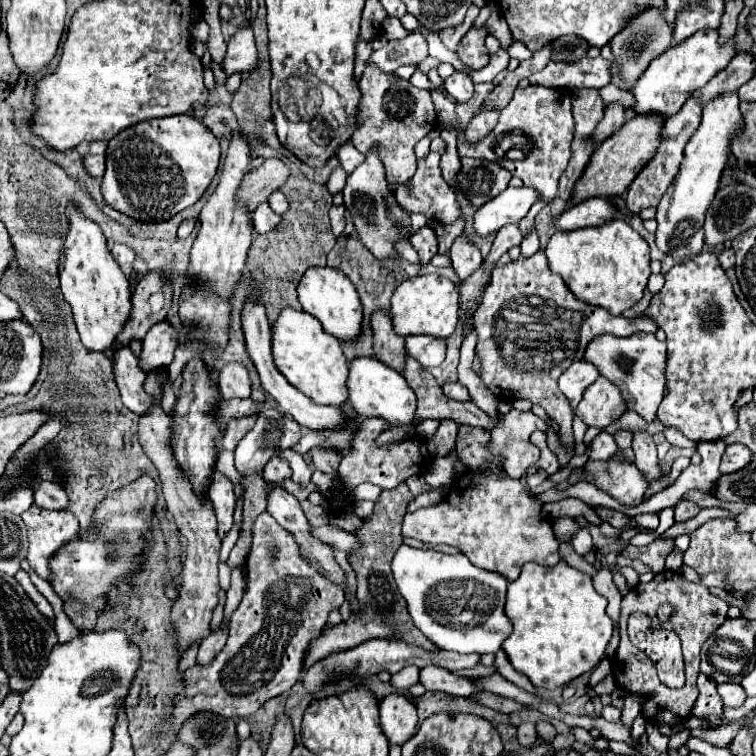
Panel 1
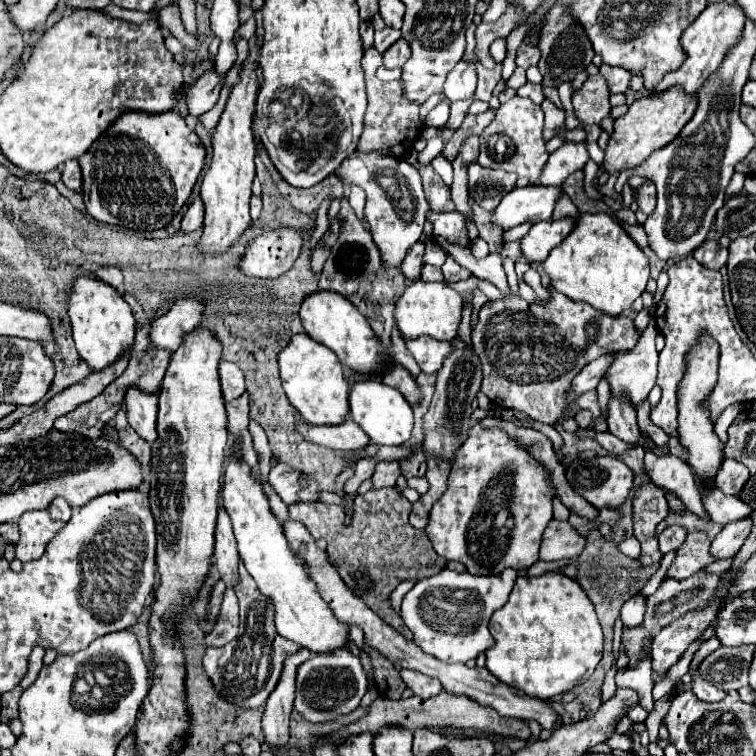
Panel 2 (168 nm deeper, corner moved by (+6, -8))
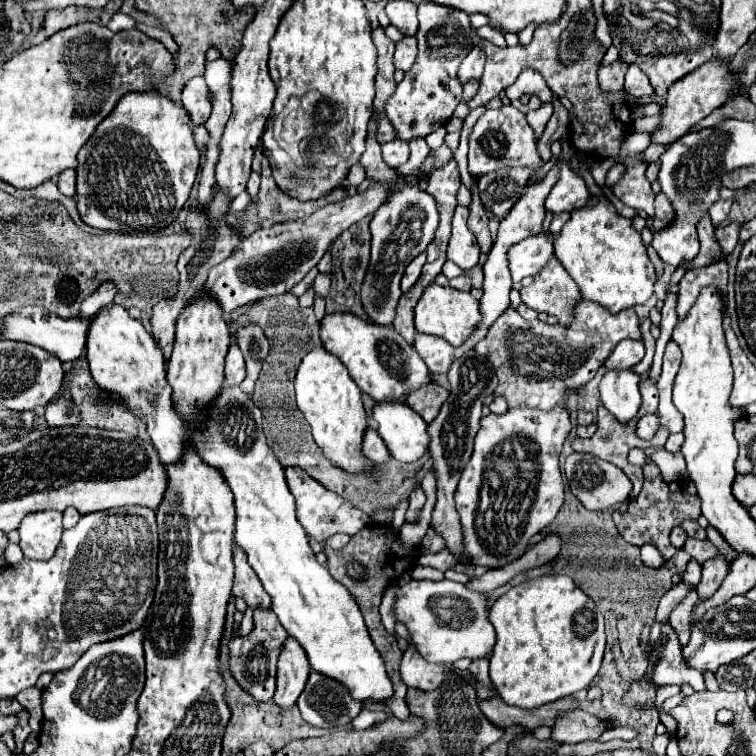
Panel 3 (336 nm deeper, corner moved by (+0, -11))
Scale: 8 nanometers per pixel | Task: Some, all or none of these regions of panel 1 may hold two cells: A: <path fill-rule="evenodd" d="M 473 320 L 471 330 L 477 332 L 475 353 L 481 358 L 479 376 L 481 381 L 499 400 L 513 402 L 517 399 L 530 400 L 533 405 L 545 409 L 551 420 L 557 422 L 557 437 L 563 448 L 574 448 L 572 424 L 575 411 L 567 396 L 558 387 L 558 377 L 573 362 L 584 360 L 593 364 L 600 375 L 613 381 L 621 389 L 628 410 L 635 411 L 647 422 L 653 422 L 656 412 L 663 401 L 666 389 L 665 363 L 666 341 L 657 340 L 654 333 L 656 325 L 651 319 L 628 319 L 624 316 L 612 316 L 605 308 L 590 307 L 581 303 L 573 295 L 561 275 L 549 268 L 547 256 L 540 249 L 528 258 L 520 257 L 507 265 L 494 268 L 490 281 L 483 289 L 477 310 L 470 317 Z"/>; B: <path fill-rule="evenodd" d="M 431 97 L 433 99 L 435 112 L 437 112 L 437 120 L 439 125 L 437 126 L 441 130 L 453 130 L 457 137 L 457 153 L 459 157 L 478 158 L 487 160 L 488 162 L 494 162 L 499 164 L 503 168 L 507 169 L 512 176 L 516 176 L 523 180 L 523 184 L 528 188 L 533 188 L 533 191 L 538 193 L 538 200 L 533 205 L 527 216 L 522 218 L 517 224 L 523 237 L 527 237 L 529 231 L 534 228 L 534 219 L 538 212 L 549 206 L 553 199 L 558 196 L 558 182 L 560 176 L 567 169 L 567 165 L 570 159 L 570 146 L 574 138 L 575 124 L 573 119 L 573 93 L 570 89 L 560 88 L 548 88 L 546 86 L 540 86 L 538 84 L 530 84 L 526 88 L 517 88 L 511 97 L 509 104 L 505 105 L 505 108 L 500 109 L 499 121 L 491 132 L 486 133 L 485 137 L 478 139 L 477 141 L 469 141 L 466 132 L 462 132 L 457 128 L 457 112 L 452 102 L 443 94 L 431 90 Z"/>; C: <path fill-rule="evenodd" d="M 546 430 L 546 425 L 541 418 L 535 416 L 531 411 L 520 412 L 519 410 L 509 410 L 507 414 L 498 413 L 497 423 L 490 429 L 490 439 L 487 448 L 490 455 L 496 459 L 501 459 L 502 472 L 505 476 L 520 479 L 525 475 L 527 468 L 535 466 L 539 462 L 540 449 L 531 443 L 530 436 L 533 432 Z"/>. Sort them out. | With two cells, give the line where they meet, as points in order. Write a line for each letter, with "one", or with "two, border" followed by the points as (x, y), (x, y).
A: two, border (653, 333), (644, 330), (635, 331), (626, 336), (601, 333), (586, 345), (582, 358)
B: one
C: one

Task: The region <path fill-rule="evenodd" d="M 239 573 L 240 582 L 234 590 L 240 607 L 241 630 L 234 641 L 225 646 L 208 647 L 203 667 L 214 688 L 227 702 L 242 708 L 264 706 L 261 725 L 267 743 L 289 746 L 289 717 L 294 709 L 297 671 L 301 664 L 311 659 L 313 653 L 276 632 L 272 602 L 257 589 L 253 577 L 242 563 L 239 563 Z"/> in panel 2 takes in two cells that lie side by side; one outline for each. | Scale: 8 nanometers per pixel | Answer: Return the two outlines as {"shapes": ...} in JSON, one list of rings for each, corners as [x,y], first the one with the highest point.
{"shapes":[[[[239,563],[239,573],[239,585],[234,588],[240,607],[239,635],[225,646],[208,647],[202,663],[214,688],[224,700],[242,708],[258,708],[266,705],[267,698],[281,677],[285,657],[300,650],[300,647],[276,632],[272,602],[257,589],[253,577],[242,563]]],[[[300,647],[300,650],[285,657],[281,677],[266,700],[261,721],[264,738],[271,745],[289,746],[289,717],[294,709],[297,671],[301,664],[311,659],[312,655],[308,649]]]]}

